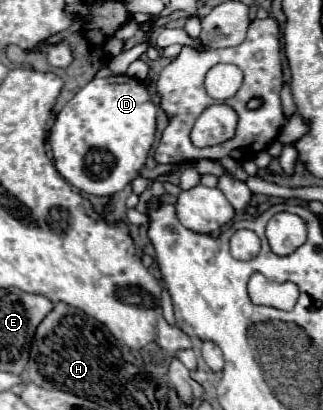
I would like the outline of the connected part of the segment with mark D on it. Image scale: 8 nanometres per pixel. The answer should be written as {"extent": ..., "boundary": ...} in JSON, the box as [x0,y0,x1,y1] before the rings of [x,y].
{"extent":[49,75,157,195],"boundary":[[[129,75],[95,77],[59,111],[49,137],[55,169],[87,195],[115,195],[145,165],[155,141],[157,107],[145,85]]]}

